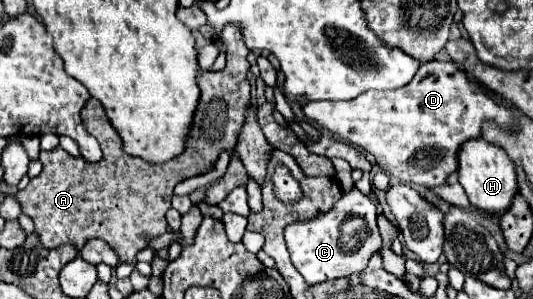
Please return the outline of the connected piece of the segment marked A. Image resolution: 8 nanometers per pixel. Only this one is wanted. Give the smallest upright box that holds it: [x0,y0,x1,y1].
[16,23,250,263]

